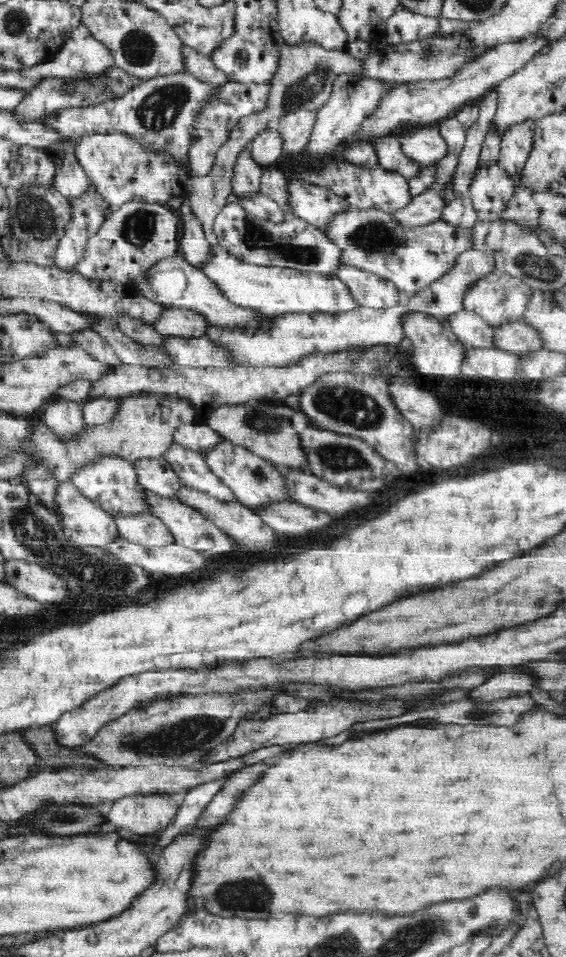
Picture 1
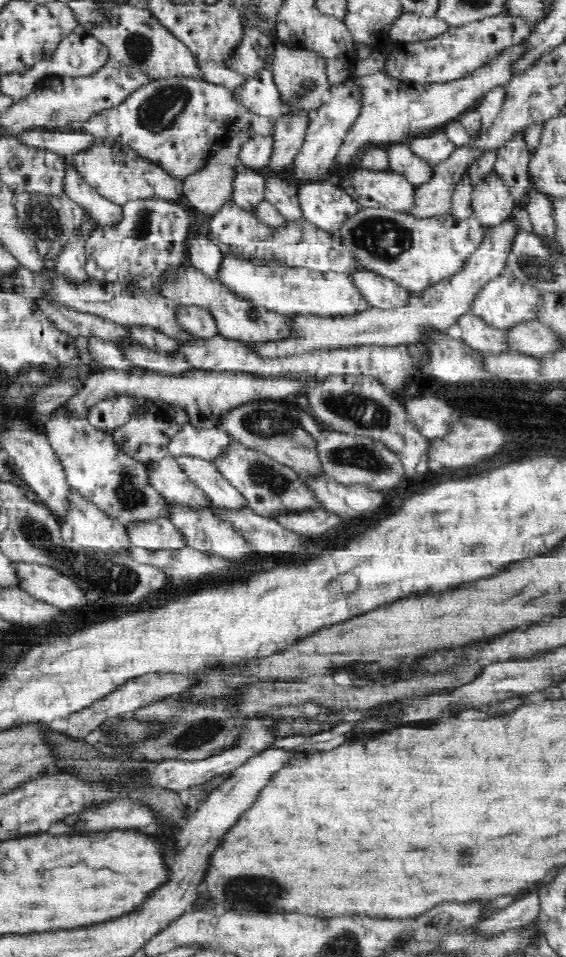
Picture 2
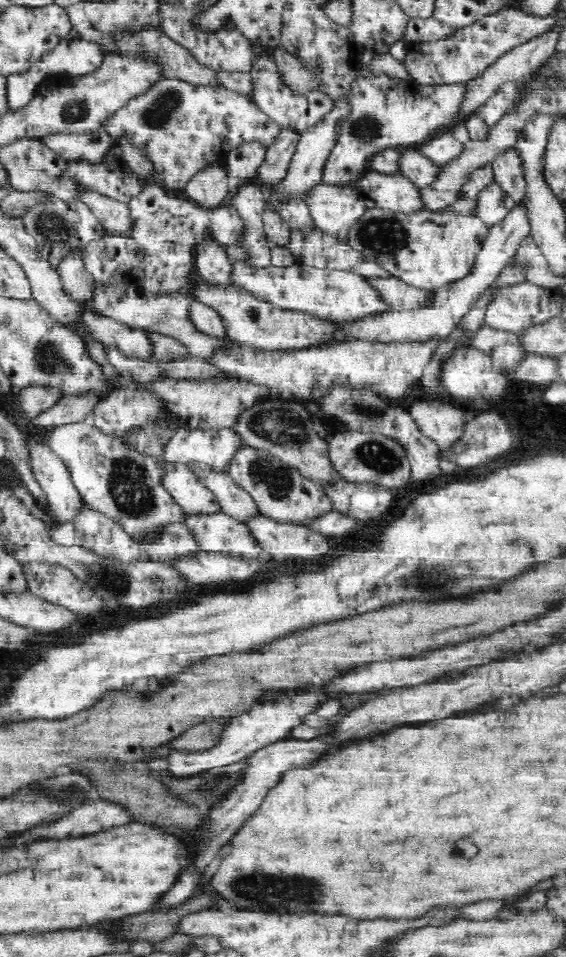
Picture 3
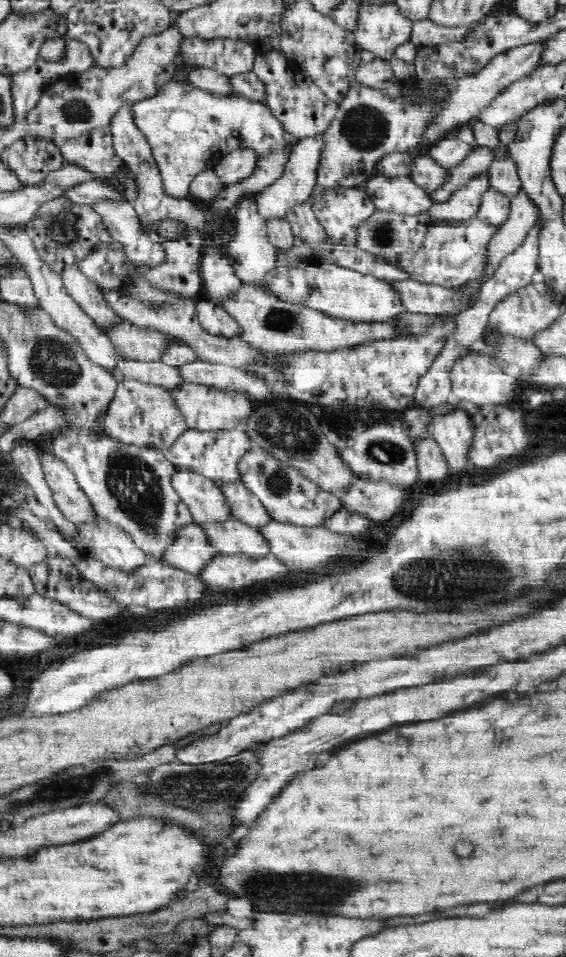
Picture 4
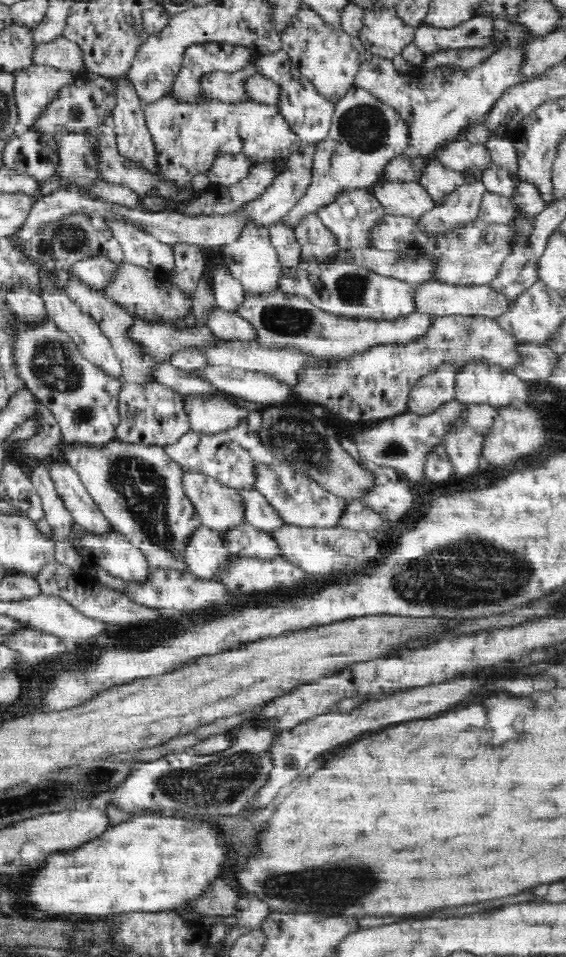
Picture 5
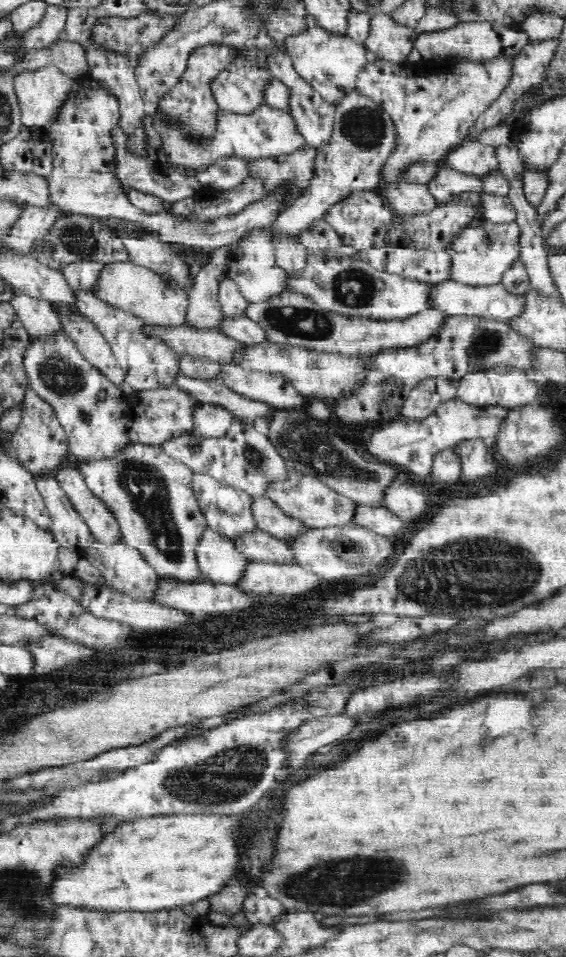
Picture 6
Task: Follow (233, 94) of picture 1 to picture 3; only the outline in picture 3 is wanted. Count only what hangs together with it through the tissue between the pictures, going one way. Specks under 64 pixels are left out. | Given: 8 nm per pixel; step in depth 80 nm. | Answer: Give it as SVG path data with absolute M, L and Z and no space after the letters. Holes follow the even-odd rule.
M273 51L262 52L256 57L252 70L254 81L254 95L250 98L269 118L272 118L281 129L290 129L298 135L308 133L313 127L322 123L331 113L335 112L335 101L330 100L319 88L300 92L293 89L284 80L284 74L276 63Z

